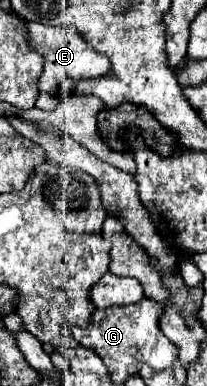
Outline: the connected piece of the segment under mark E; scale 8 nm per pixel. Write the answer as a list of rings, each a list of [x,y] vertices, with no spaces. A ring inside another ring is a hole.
[[[28,23],[28,43],[34,51],[38,51],[44,57],[44,71],[38,79],[38,89],[50,95],[56,95],[60,89],[60,83],[66,79],[78,81],[78,79],[92,79],[100,77],[110,71],[110,61],[106,61],[106,55],[94,53],[86,41],[82,41],[76,33],[76,29],[70,27],[52,27],[42,23]]]

